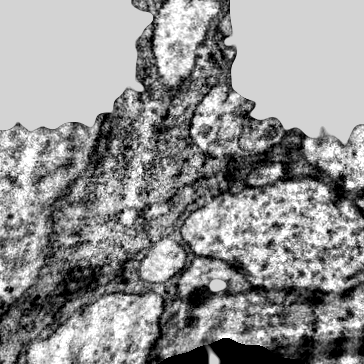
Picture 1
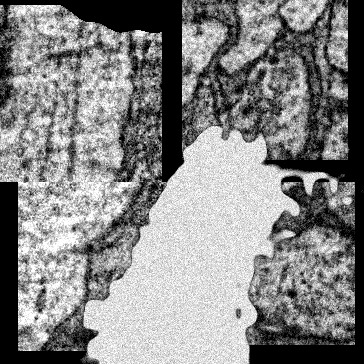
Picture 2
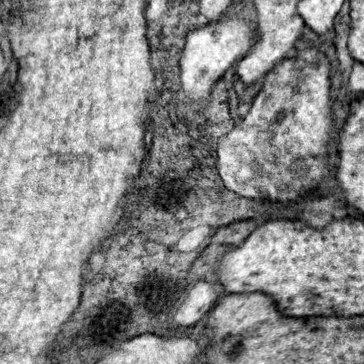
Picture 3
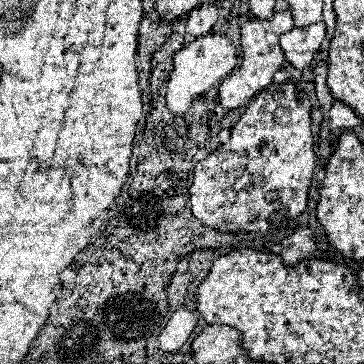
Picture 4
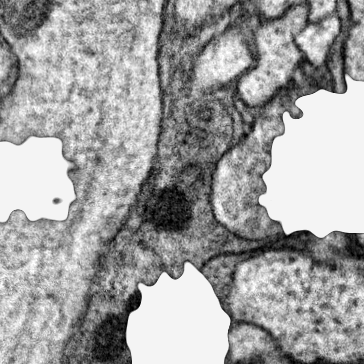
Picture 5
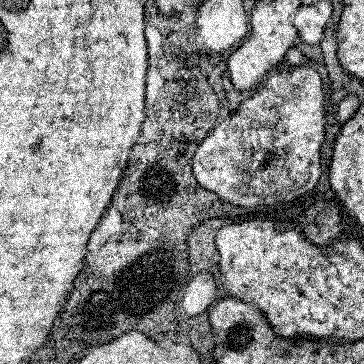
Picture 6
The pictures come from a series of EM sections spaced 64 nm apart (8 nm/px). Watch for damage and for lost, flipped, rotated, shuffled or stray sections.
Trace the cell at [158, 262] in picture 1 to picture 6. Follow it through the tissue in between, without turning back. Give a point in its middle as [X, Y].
[200, 296]

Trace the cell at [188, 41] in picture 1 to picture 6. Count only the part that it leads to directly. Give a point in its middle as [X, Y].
[223, 17]

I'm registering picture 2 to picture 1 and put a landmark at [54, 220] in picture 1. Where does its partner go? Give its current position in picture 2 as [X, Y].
[85, 255]

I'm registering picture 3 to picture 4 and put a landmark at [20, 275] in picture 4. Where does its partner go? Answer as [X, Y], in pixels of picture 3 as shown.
[51, 263]

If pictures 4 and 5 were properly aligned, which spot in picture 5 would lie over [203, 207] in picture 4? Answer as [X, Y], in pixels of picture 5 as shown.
[226, 211]

